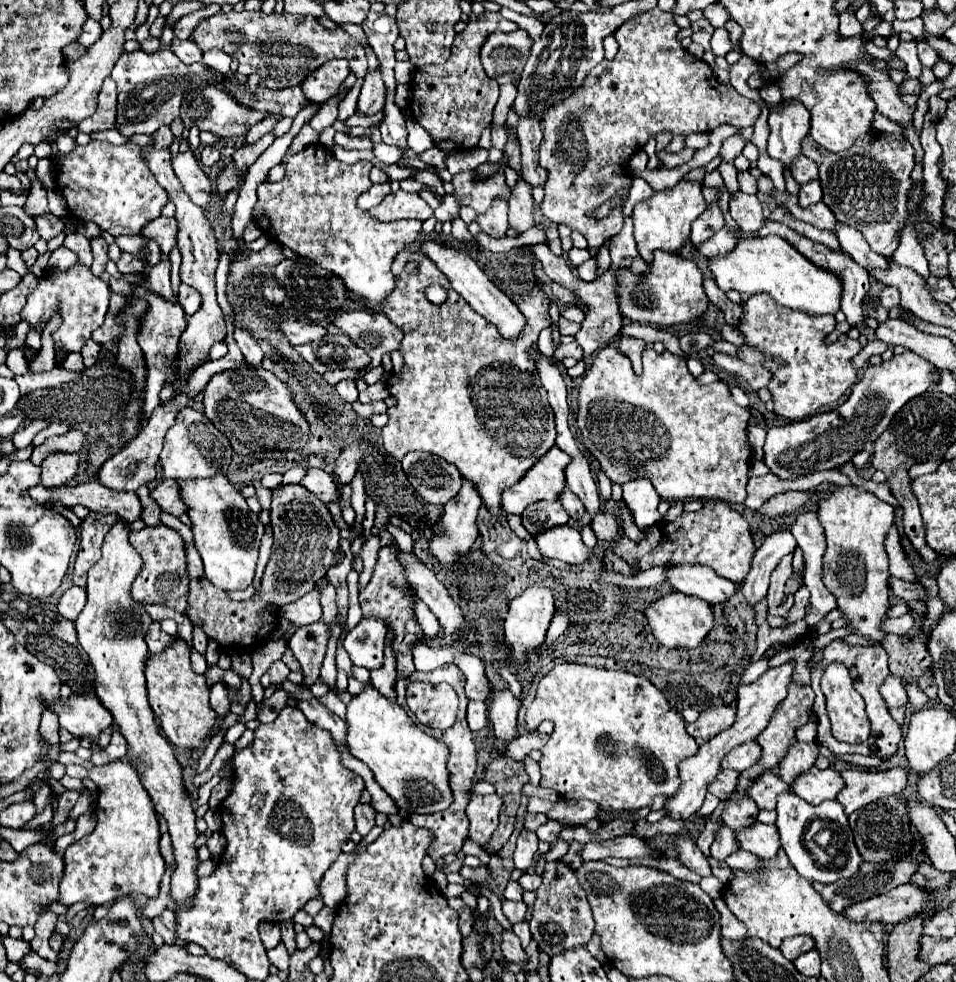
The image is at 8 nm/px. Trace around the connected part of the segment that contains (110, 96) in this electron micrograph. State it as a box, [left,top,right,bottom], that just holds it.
[78,77,116,133]

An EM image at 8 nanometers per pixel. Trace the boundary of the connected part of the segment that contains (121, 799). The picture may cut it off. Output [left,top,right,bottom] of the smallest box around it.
[60,761,166,905]

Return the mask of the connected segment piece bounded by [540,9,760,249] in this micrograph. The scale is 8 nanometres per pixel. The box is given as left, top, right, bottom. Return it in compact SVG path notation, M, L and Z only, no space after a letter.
M654 9L636 19L626 21L616 31L616 41L620 43L616 57L612 61L604 59L602 63L598 63L598 67L594 67L594 71L586 75L582 87L574 91L570 99L554 103L554 107L550 107L550 111L546 111L546 115L542 115L540 119L540 127L544 131L544 141L540 143L540 165L548 171L540 211L546 219L554 223L564 223L570 229L580 231L586 237L590 249L602 247L608 237L614 237L622 229L622 207L614 209L612 215L602 221L588 217L588 213L602 205L606 199L614 199L620 187L630 185L624 167L618 165L622 157L634 155L646 145L650 135L656 135L666 129L674 135L690 135L712 131L722 123L736 127L752 127L760 115L760 107L756 103L736 93L734 87L718 83L710 65L690 55L678 43L678 31L680 27L674 23L674 15L662 9Z

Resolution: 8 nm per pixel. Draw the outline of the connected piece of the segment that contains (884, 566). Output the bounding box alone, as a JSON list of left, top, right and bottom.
[818,485,894,641]

